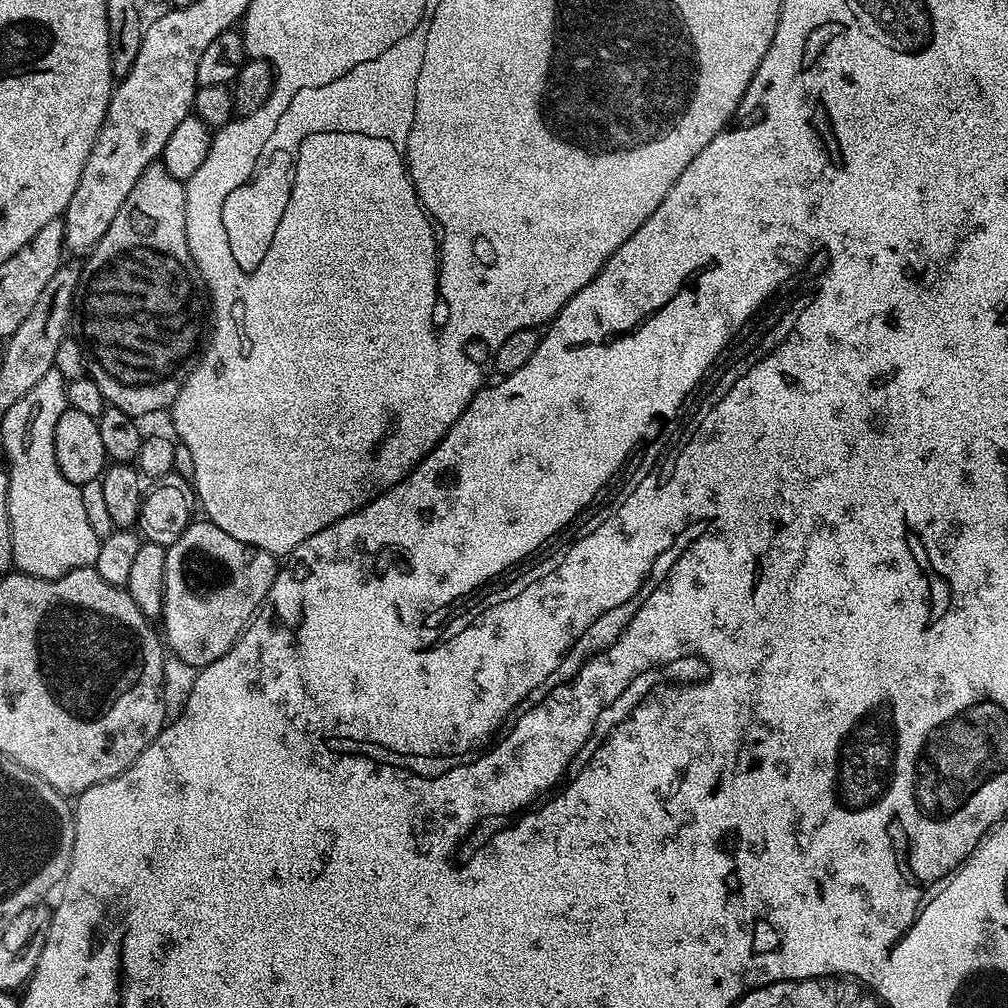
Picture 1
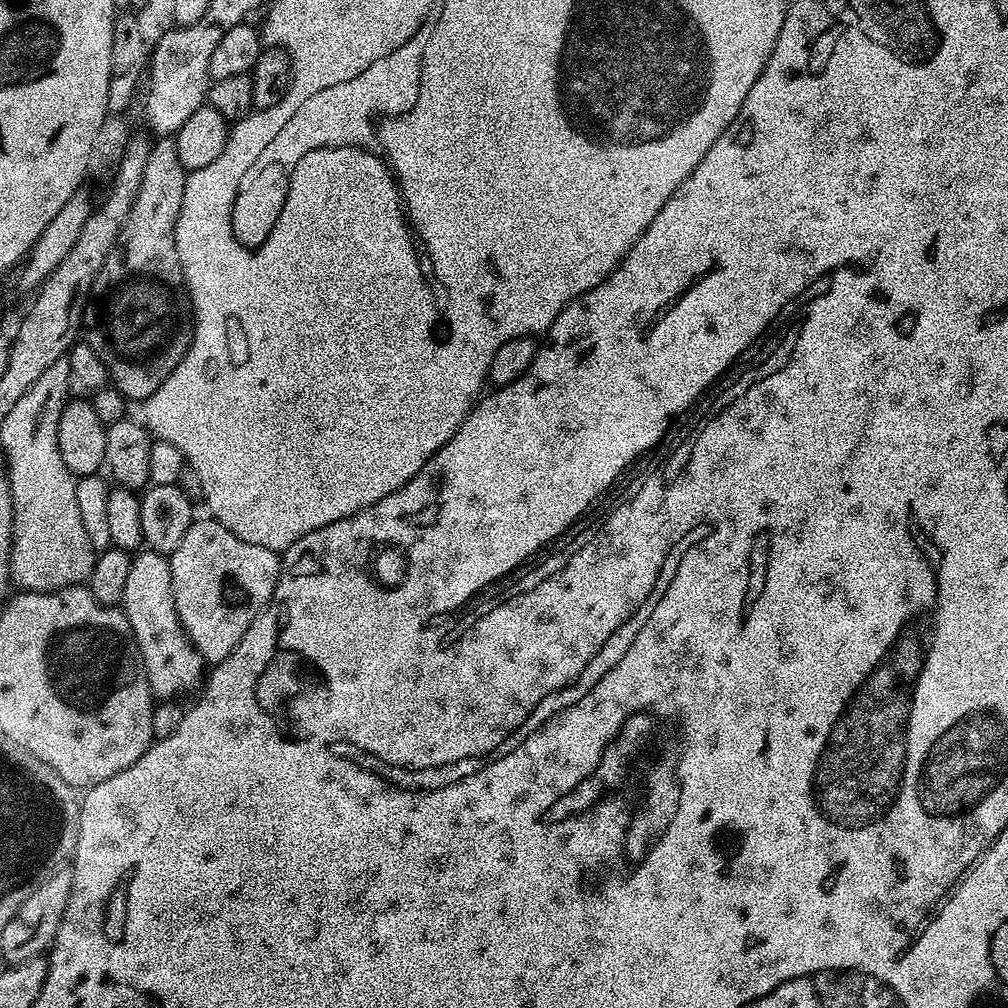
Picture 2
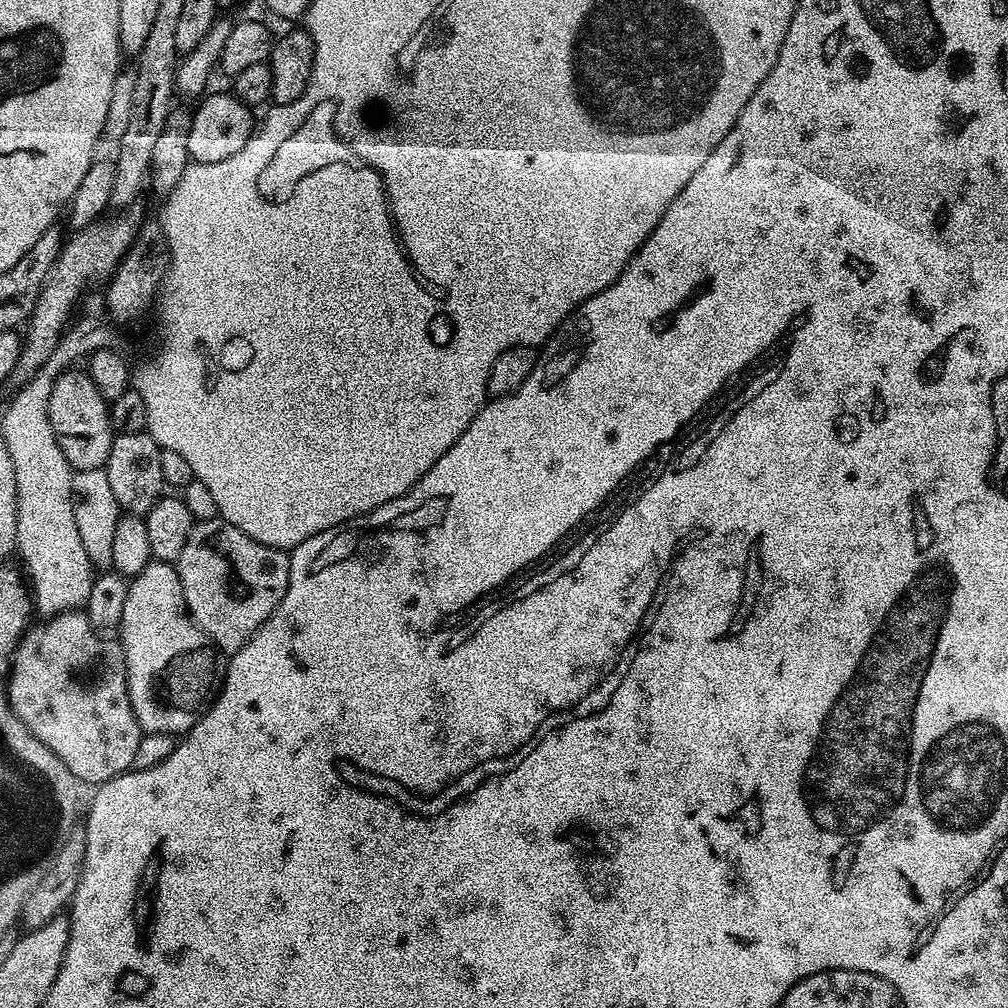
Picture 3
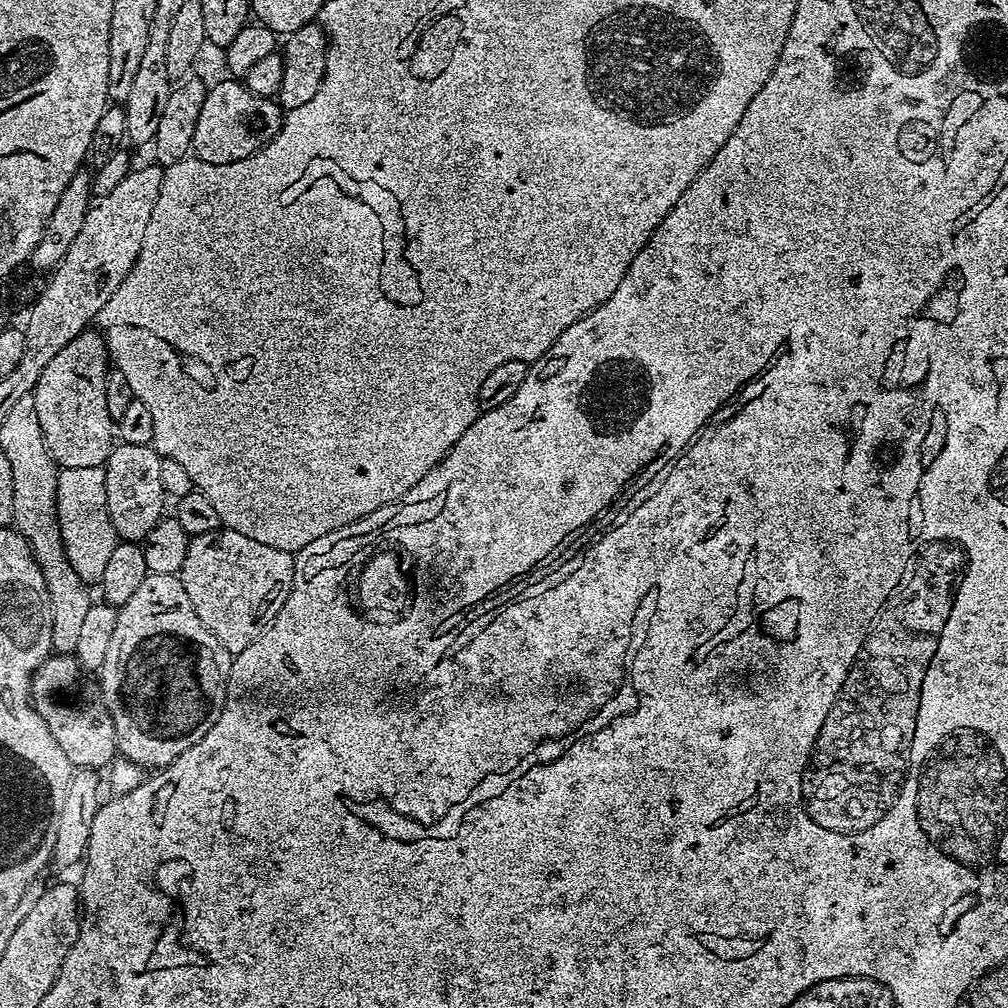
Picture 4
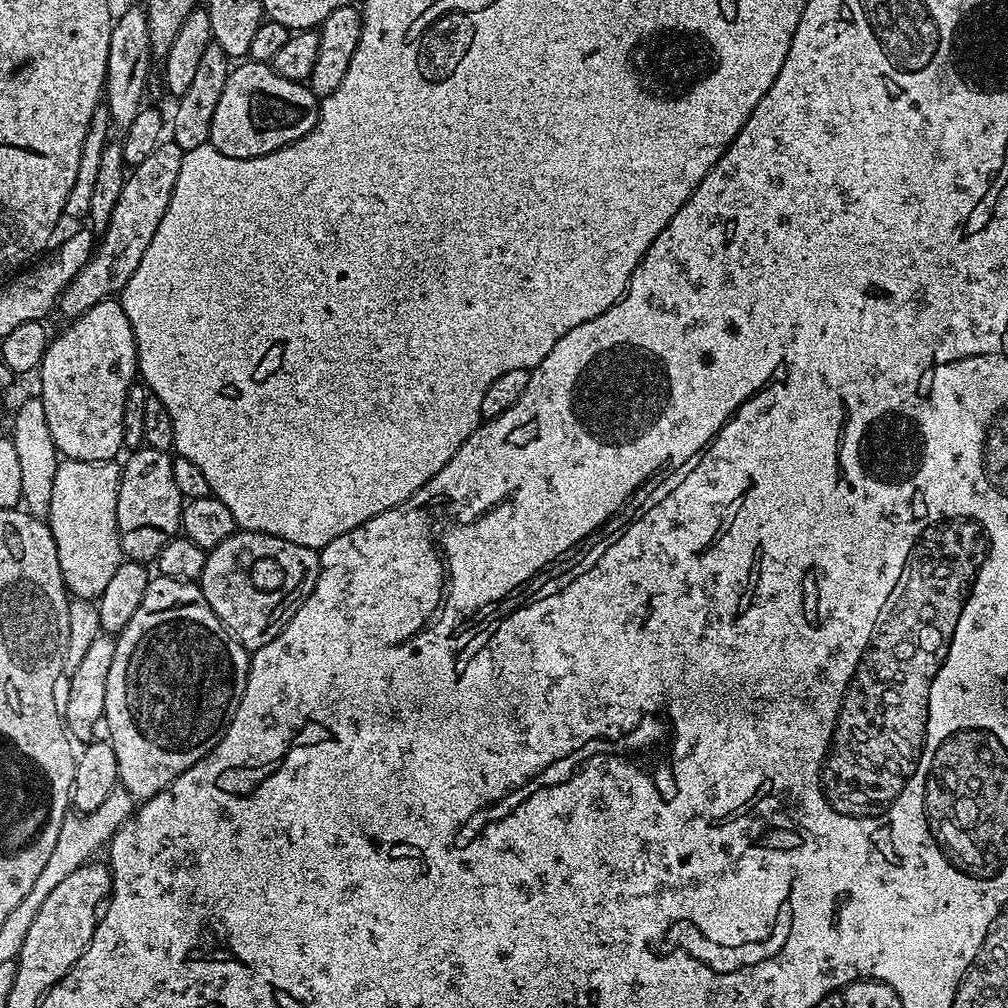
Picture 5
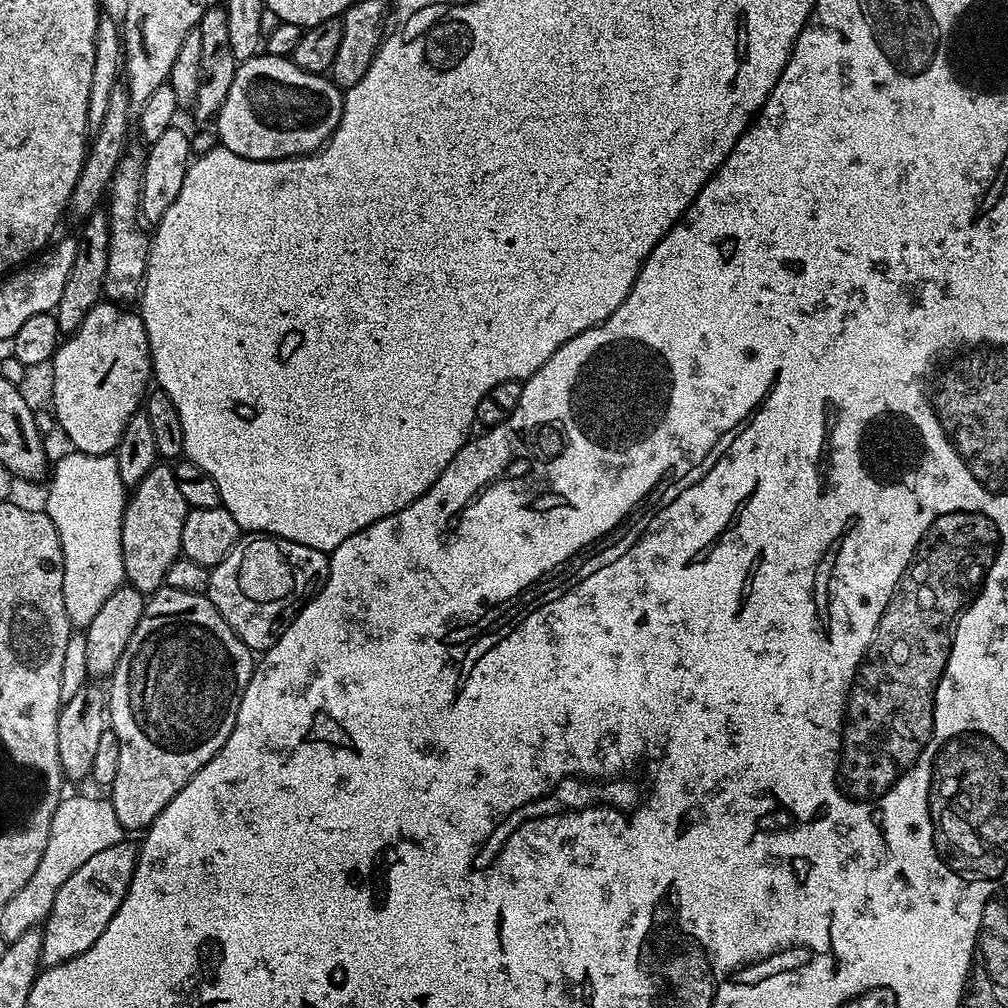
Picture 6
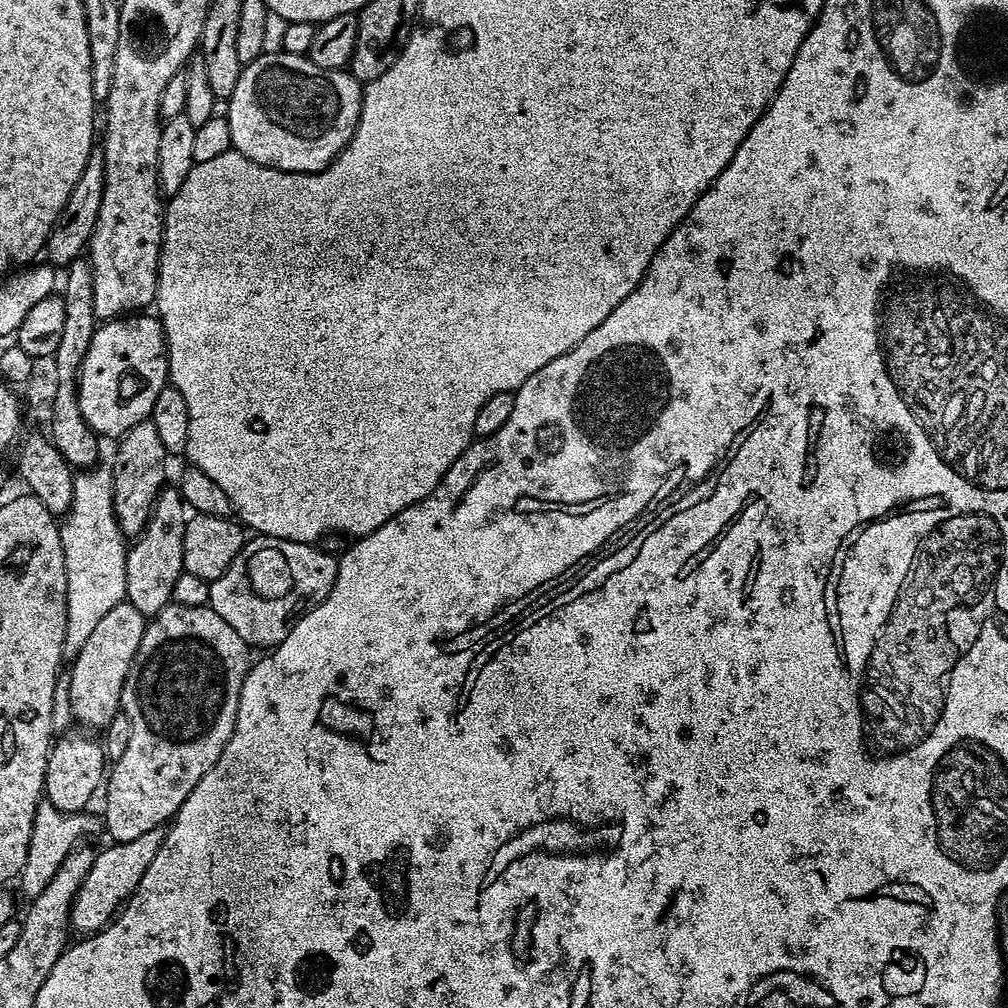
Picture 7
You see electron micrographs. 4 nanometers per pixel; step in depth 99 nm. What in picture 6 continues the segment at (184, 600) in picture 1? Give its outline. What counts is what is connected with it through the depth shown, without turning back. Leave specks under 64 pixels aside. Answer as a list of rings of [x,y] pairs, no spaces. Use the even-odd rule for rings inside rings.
[[[264,532],[244,534],[237,540],[230,554],[226,554],[224,561],[211,569],[206,595],[218,610],[218,614],[222,614],[224,621],[232,627],[238,639],[252,649],[253,653],[263,654],[278,642],[278,638],[288,629],[293,618],[326,582],[328,557],[329,553],[302,546],[298,542],[290,542],[286,538],[268,536]]]

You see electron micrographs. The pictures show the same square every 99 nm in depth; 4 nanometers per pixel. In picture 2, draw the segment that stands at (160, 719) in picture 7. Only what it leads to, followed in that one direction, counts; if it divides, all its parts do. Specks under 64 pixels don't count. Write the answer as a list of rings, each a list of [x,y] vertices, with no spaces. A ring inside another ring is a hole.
[[[140,550],[132,556],[130,575],[126,578],[122,610],[128,615],[128,621],[140,651],[140,661],[144,664],[148,685],[157,701],[175,701],[183,692],[190,691],[196,683],[199,685],[205,679],[206,662],[198,654],[198,650],[192,644],[192,639],[188,637],[178,618],[172,589],[172,561],[169,557],[151,550]]]

